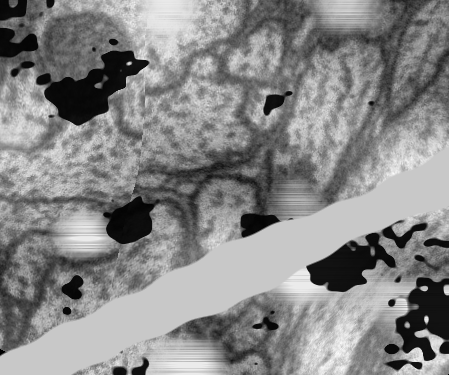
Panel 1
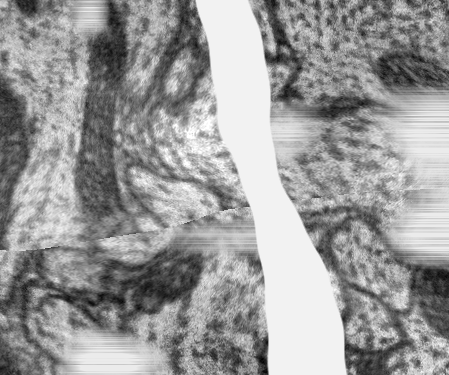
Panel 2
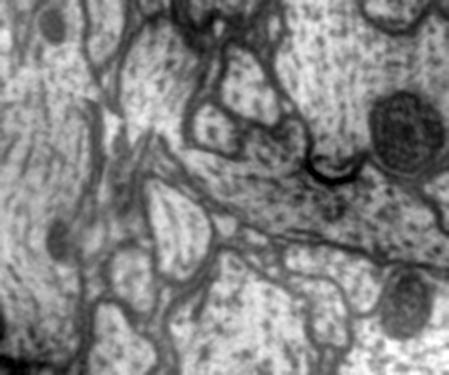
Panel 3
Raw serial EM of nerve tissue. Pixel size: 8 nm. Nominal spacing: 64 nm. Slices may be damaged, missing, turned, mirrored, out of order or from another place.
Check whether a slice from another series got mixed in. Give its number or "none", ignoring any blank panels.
none

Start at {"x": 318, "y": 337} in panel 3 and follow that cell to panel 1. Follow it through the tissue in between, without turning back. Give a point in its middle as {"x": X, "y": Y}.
{"x": 27, "y": 264}

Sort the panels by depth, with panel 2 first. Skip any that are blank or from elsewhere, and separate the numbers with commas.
2, 3, 1

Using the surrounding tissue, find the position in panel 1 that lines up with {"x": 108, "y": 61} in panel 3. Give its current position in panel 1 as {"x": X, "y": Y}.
{"x": 397, "y": 81}

